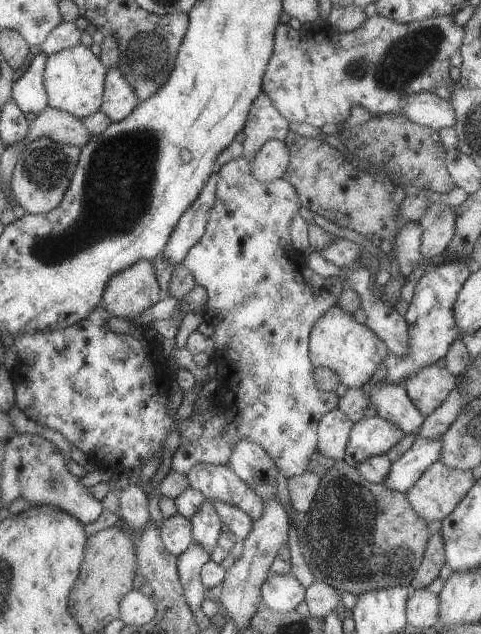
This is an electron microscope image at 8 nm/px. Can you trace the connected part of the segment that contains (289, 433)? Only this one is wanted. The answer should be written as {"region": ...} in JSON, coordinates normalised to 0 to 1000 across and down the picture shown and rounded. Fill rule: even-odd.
{"region":[[[507,244],[478,252],[464,259],[451,271],[451,289],[447,300],[447,314],[432,336],[432,350],[426,356],[420,372],[401,385],[374,416],[383,418],[399,432],[407,450],[416,450],[428,459],[428,492],[432,494],[432,511],[443,521],[439,535],[445,549],[445,577],[447,593],[453,601],[453,614],[437,631],[439,647],[447,651],[426,662],[422,680],[416,691],[405,699],[383,699],[362,711],[353,726],[353,741],[368,746],[387,746],[393,738],[407,730],[432,730],[437,733],[474,733],[474,724],[482,705],[499,694],[511,692],[522,699],[538,700],[553,716],[570,727],[574,738],[590,754],[603,754],[636,743],[644,716],[659,708],[659,669],[663,662],[690,645],[701,644],[705,628],[692,617],[665,617],[653,599],[653,582],[640,558],[640,535],[649,513],[682,489],[701,479],[711,456],[723,451],[723,446],[707,435],[678,437],[672,451],[665,454],[649,453],[649,448],[632,438],[626,423],[630,416],[620,413],[615,394],[607,390],[603,377],[603,350],[620,338],[630,338],[634,326],[620,317],[613,297],[590,281],[568,284],[559,289],[543,289],[532,284],[518,267],[518,256]]]}

